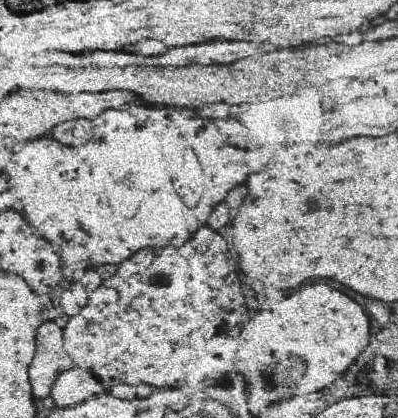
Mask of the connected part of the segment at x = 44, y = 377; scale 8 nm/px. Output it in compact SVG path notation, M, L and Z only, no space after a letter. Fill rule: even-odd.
M43 322L37 328L35 344L37 352L29 366L29 384L35 398L43 400L53 392L55 380L73 368L73 362L63 350L63 332L53 322Z

